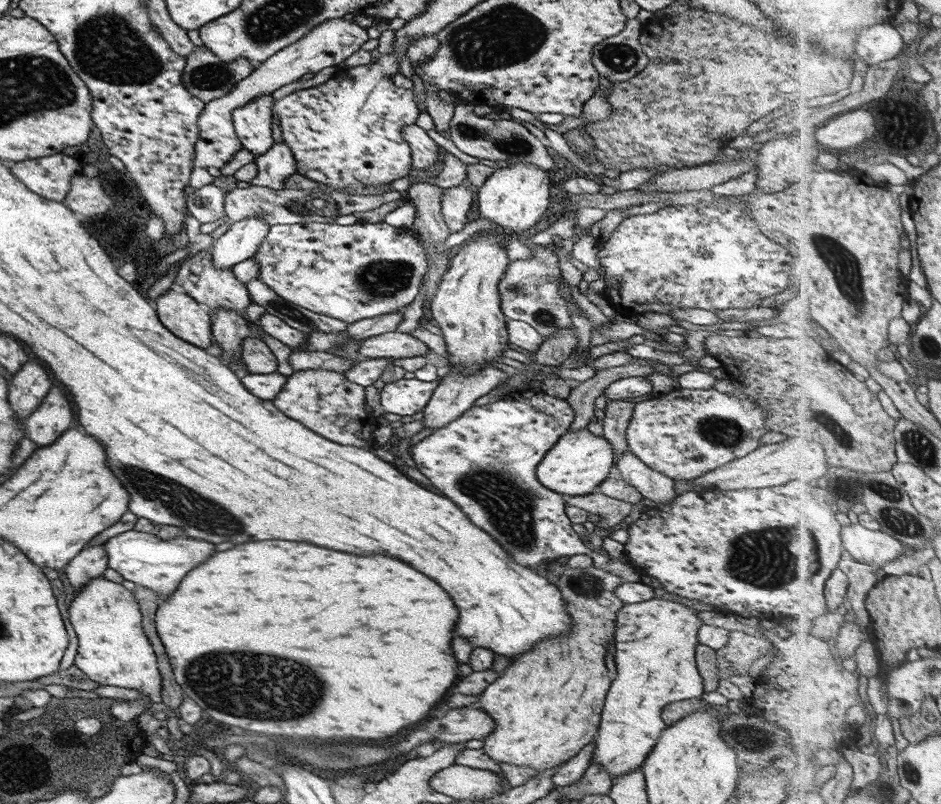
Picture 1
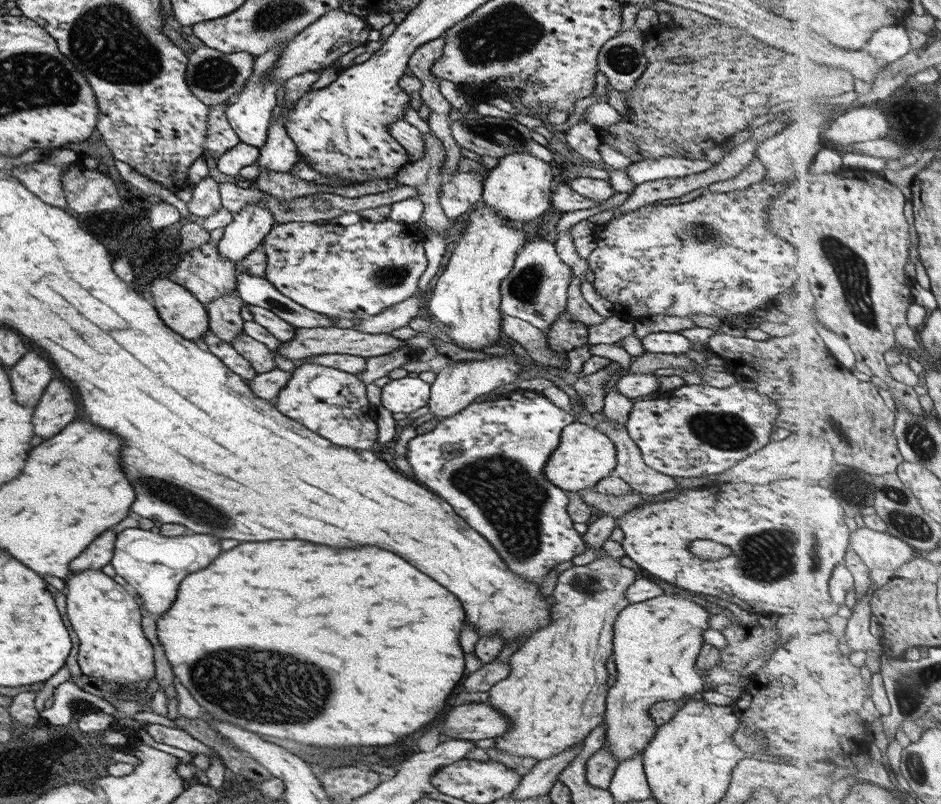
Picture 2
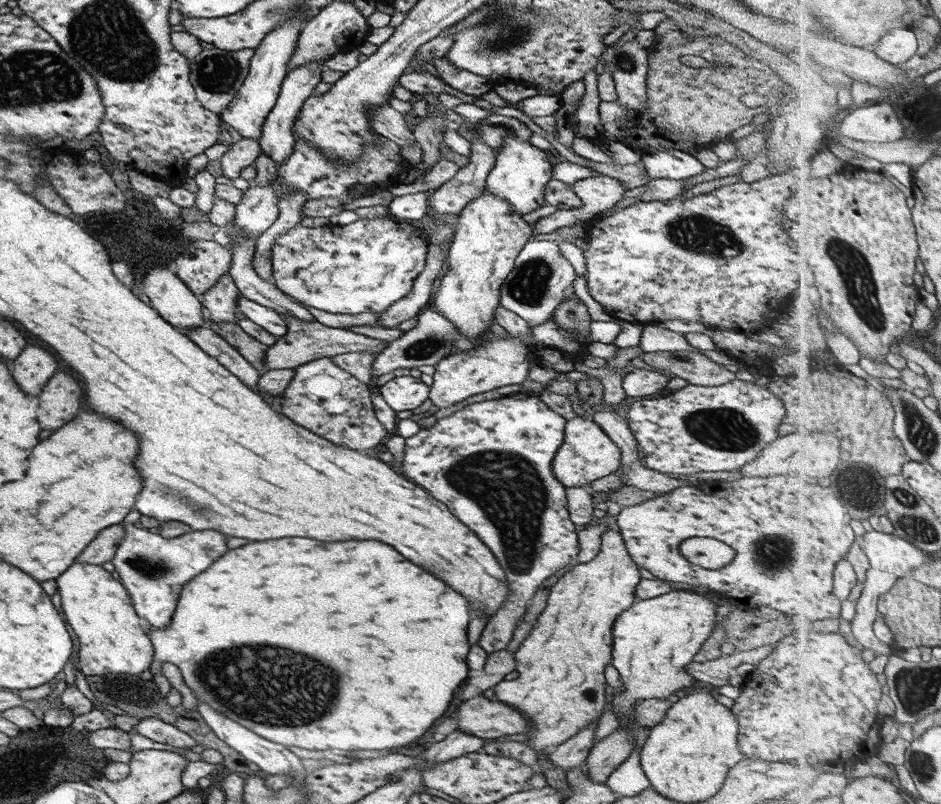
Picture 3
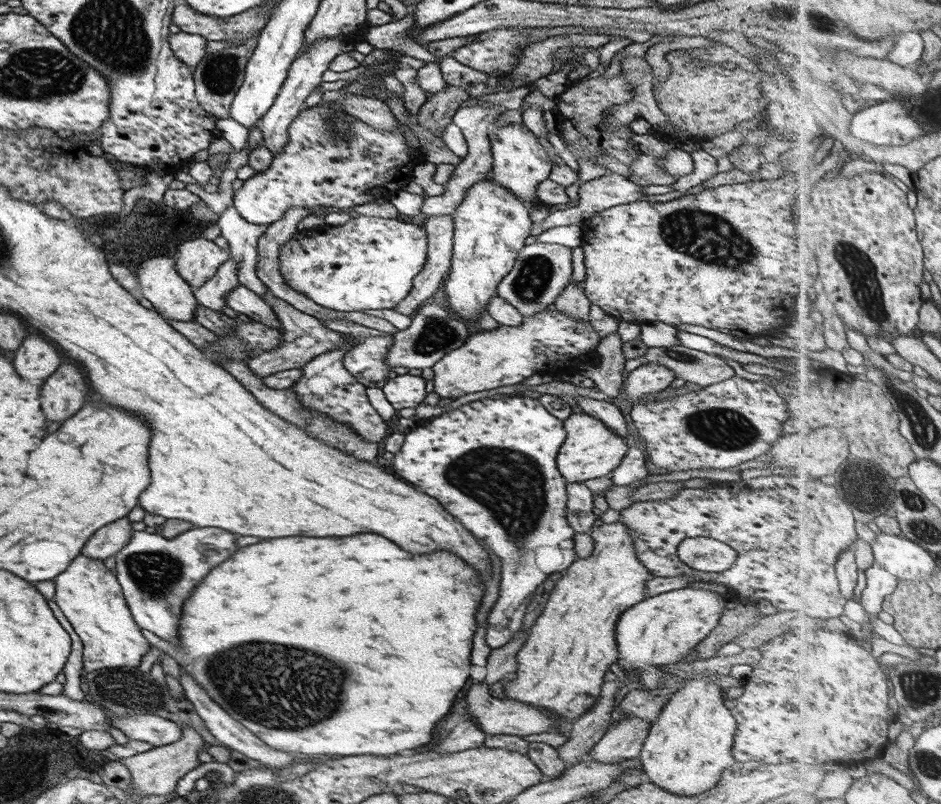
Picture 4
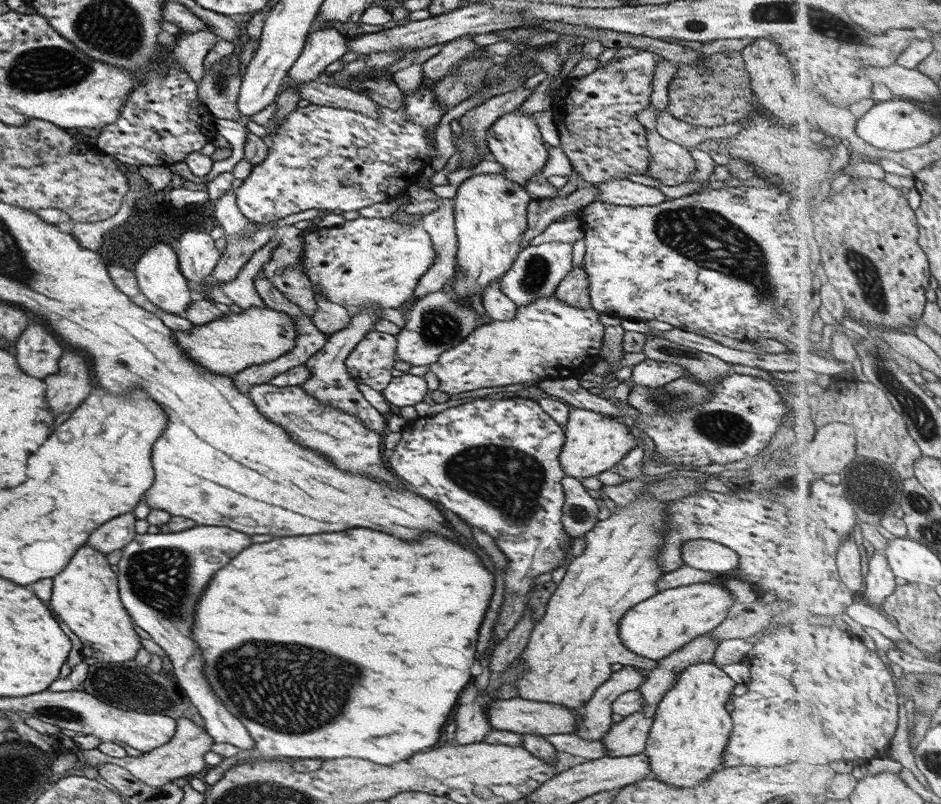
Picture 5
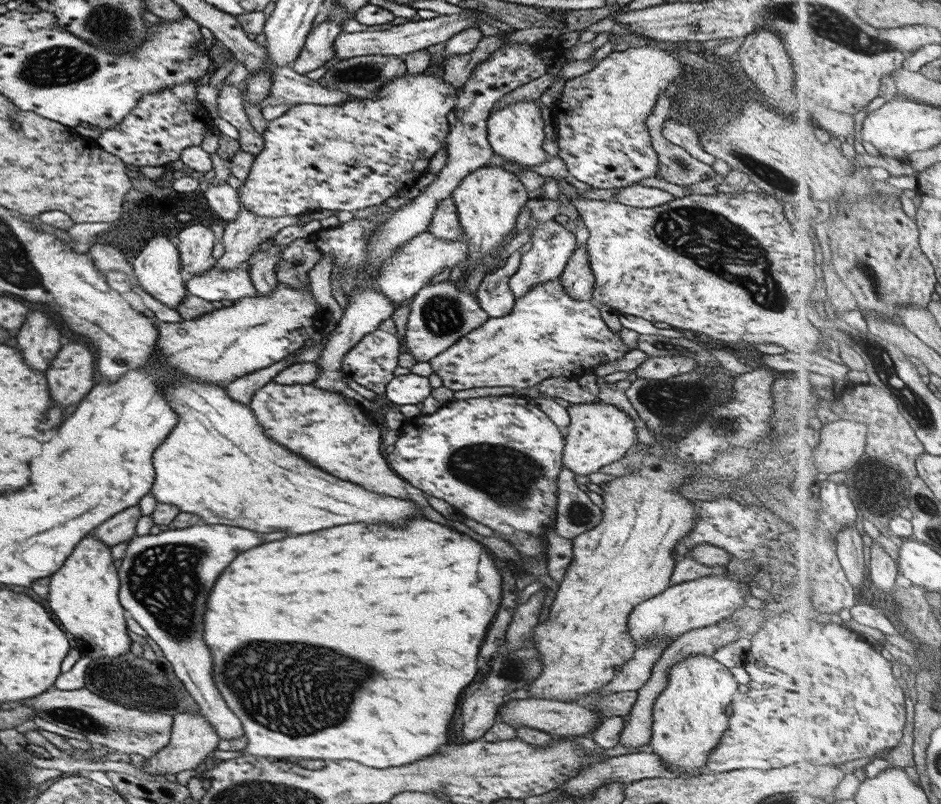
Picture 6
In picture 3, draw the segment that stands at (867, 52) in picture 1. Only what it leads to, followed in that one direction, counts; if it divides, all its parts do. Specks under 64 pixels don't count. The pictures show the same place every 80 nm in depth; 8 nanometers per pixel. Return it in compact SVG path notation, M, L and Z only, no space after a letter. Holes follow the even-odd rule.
M897 28L891 30L879 42L871 47L879 58L897 66L901 65L917 54L919 40L913 29Z

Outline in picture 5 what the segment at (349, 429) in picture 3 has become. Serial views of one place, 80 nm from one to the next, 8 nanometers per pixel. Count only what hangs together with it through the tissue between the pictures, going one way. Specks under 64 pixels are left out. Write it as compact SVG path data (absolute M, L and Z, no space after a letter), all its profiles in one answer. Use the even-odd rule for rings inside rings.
M362 306L363 310L355 313L350 317L349 323L344 328L331 333L326 343L321 347L320 351L312 354L305 362L304 366L309 372L309 378L302 382L301 388L318 403L333 407L341 412L352 414L357 417L366 429L383 434L385 432L386 420L383 419L381 413L371 407L367 400L357 390L356 383L351 379L344 366L344 360L353 350L353 347L374 328L374 322L378 321L375 312L381 311L380 306Z

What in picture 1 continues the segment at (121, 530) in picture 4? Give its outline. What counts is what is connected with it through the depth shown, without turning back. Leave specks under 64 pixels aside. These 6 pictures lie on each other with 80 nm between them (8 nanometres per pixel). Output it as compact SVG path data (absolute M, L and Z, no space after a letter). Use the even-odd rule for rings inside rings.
M101 543L81 549L65 565L64 574L73 587L73 594L76 595L89 579L101 577L107 567L108 558L104 544Z

